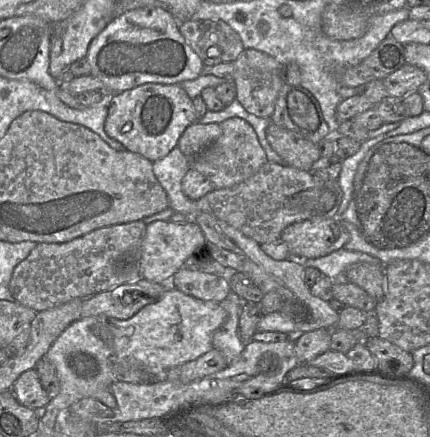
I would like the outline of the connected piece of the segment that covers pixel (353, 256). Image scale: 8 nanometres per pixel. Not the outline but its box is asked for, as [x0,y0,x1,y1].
[298,248,383,280]

